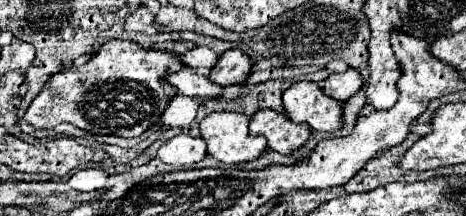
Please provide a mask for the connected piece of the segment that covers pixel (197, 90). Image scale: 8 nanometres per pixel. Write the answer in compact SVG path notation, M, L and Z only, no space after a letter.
M185 67L179 73L173 73L167 77L167 81L171 85L177 87L177 91L181 95L191 95L191 97L221 97L223 95L223 87L215 85L209 81L209 69L193 69L193 67Z

